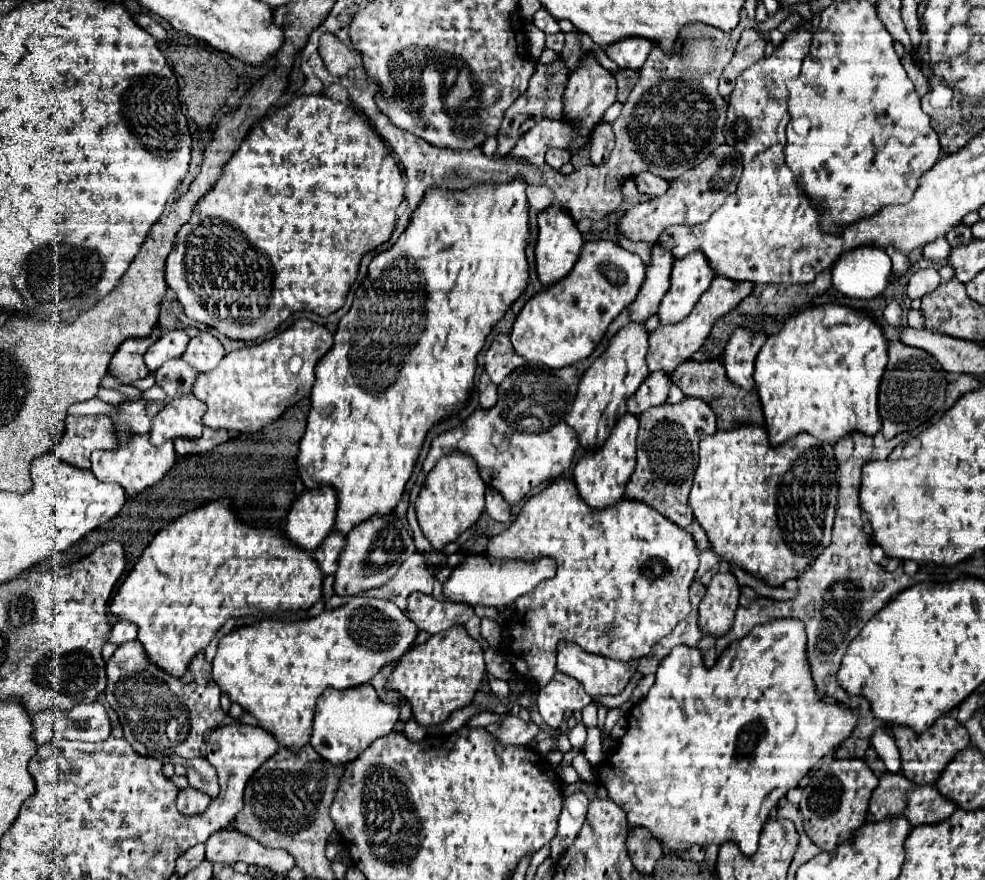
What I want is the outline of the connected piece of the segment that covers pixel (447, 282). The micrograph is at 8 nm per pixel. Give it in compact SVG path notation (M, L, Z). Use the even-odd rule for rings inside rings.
M511 181L509 185L481 185L481 189L469 189L469 193L453 193L453 191L443 191L443 189L429 189L425 193L425 201L415 209L409 227L405 233L399 237L399 241L389 249L373 257L369 265L369 273L363 281L363 285L355 293L355 301L349 309L347 315L339 321L339 329L335 333L335 345L333 349L321 357L321 361L315 367L317 379L313 385L311 393L311 409L307 417L307 429L305 435L299 441L299 453L297 453L297 469L301 475L301 481L305 489L321 489L323 485L329 485L337 493L337 519L335 519L335 531L329 533L327 539L315 549L313 559L317 561L321 573L333 575L337 569L337 557L341 549L345 547L345 537L351 527L365 523L373 515L387 517L397 503L401 501L401 495L405 491L405 485L415 469L419 451L423 447L423 441L429 433L429 429L441 421L445 421L451 411L457 405L463 405L473 389L475 381L475 371L477 371L477 353L483 349L487 335L491 329L505 317L505 313L511 309L515 299L525 291L527 287L527 255L525 247L529 241L529 205L525 197L525 183L521 181Z

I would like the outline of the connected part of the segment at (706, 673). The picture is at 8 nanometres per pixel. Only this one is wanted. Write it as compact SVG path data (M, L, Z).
M781 619L781 621L771 621L767 625L755 625L753 633L745 637L745 641L739 641L733 645L733 649L725 649L725 653L717 659L715 667L705 669L701 653L697 649L685 649L685 647L673 647L667 657L659 663L659 669L655 673L655 683L649 689L647 697L639 701L627 715L627 733L617 741L613 751L605 757L595 767L597 781L607 789L607 795L613 803L617 803L625 815L627 815L627 827L645 827L651 831L651 835L663 845L665 853L683 853L689 851L693 845L707 847L711 843L723 845L727 841L733 841L739 845L743 855L753 855L757 851L759 843L759 833L763 829L763 823L769 819L769 813L773 807L777 807L779 799L787 795L789 789L799 787L801 779L813 769L813 765L829 755L835 747L839 747L853 731L857 723L857 715L851 709L845 709L843 705L825 705L815 689L813 689L813 679L809 677L809 665L805 661L805 627L801 621L793 619Z

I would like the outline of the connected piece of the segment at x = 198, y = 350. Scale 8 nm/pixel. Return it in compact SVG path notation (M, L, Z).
M201 331L199 335L195 335L189 345L185 355L181 357L183 361L187 361L189 365L193 365L195 369L199 369L201 373L211 371L213 367L217 367L217 363L223 359L225 349L221 345L221 341L209 333L209 331Z

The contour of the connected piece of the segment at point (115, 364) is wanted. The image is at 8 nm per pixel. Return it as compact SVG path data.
M155 327L151 337L145 341L125 341L109 363L109 375L113 375L123 385L131 385L137 379L147 377L149 371L145 369L143 355L145 355L145 349L153 345L153 339L159 339L159 333L161 329Z

